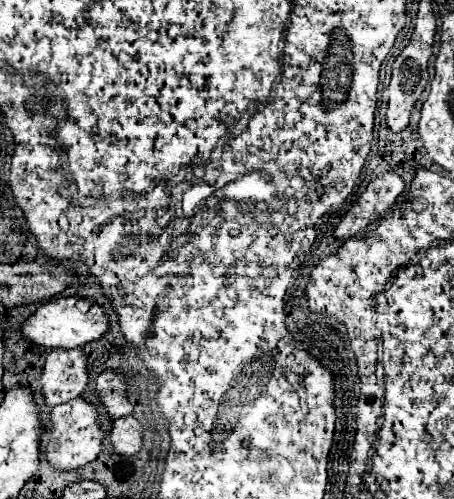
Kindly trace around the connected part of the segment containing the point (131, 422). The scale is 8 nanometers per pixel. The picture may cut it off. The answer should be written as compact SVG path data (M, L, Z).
M120 417L112 423L110 429L110 443L112 451L122 457L130 457L140 451L142 435L140 435L142 425L134 417Z

